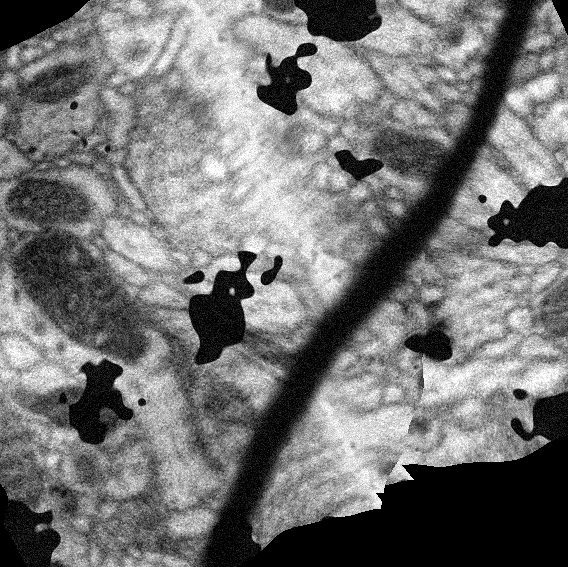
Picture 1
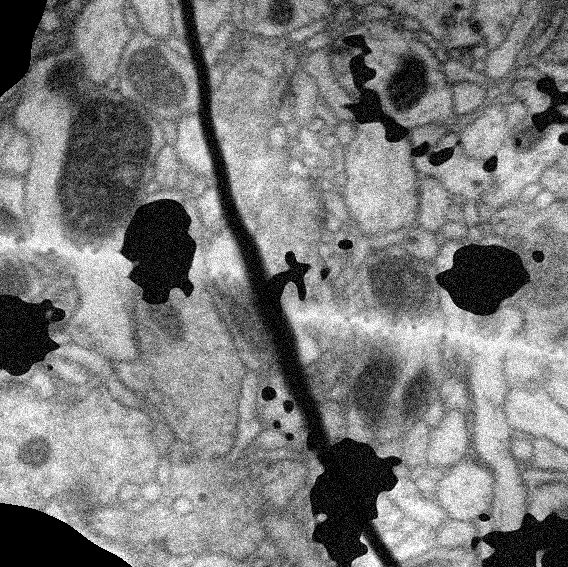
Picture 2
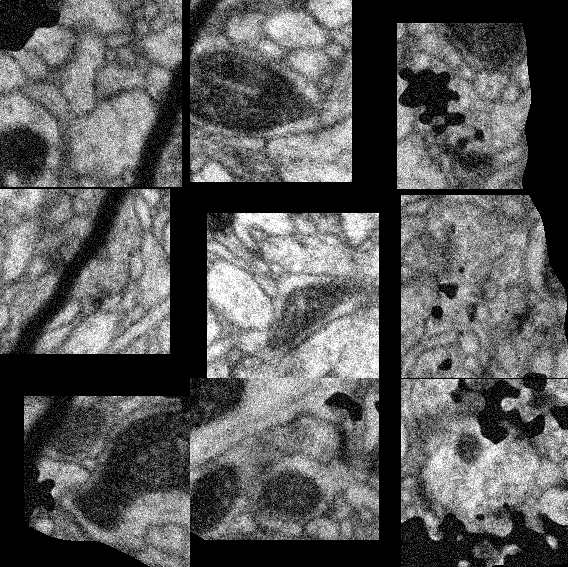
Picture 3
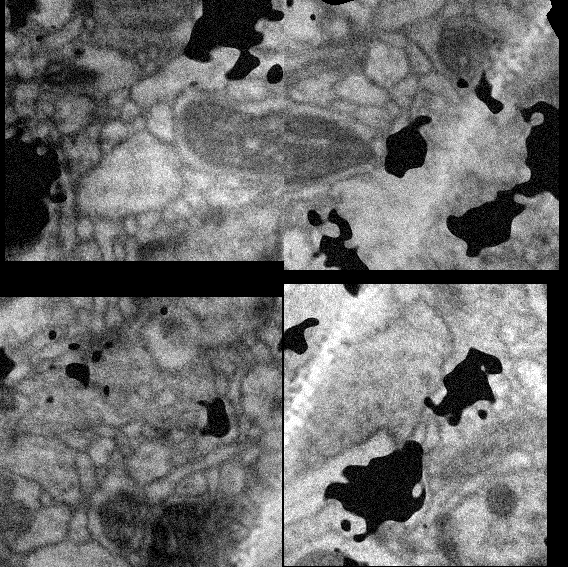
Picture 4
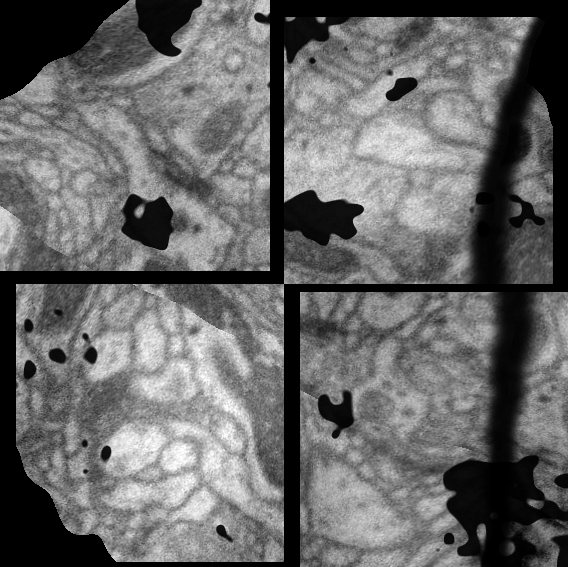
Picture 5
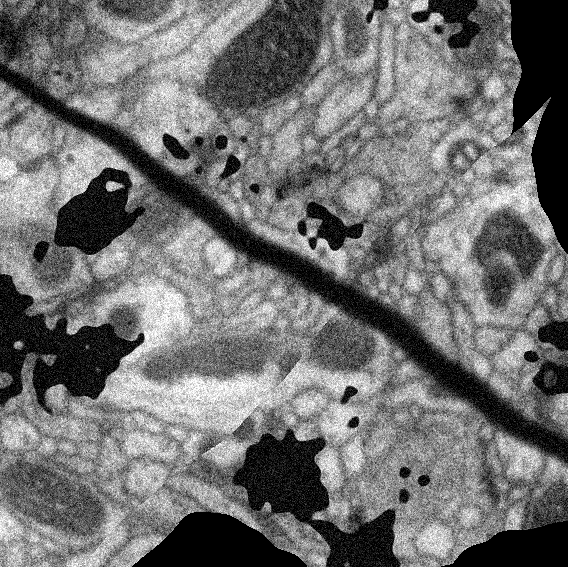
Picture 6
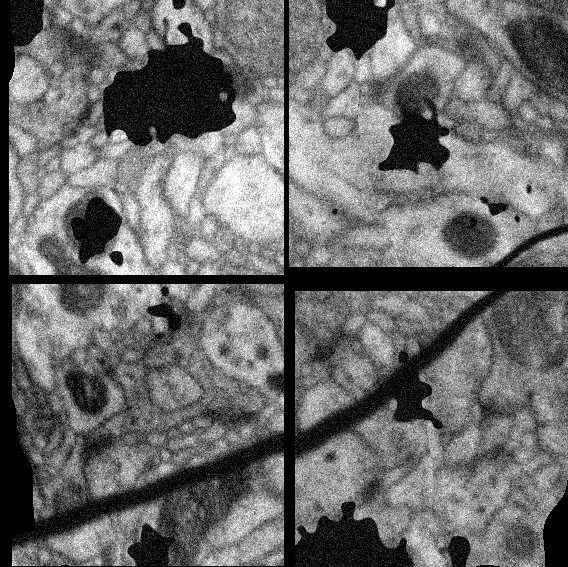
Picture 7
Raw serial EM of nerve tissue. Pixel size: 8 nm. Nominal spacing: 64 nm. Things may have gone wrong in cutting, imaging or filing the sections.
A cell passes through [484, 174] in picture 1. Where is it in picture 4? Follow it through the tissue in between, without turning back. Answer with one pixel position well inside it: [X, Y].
[355, 89]

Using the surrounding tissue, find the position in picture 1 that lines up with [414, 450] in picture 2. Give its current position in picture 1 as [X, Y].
[463, 215]

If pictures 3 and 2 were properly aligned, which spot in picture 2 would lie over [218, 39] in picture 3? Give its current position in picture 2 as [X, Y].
[444, 375]

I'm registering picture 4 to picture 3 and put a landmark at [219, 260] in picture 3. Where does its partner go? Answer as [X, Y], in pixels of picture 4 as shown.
[258, 361]

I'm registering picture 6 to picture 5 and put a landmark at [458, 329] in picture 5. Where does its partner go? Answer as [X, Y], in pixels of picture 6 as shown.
[263, 181]

